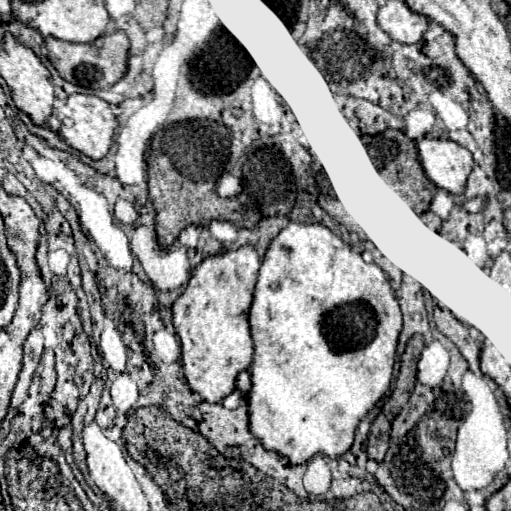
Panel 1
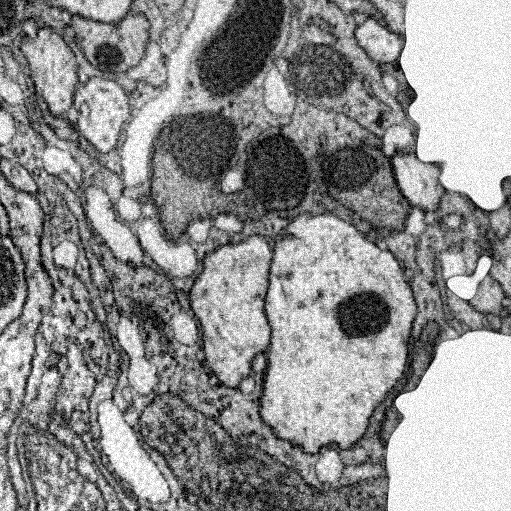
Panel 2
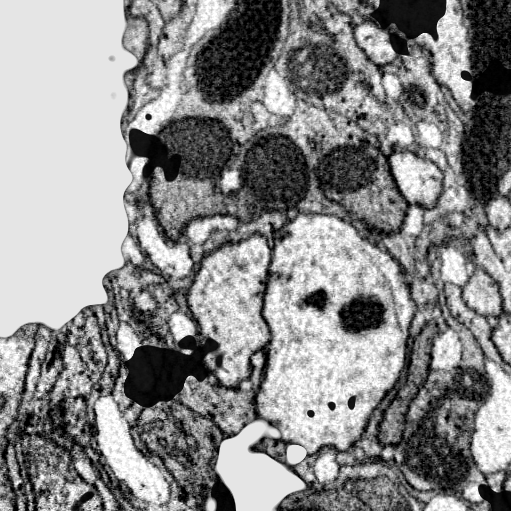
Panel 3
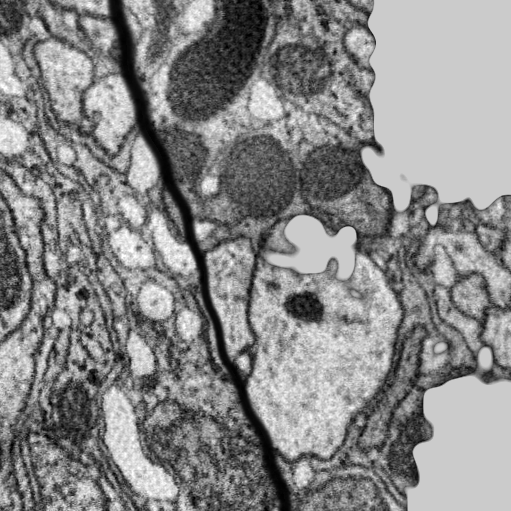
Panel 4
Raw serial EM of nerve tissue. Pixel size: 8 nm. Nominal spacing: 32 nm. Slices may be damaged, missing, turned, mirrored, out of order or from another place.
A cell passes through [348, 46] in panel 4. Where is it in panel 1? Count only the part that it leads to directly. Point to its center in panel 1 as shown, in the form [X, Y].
[395, 16]

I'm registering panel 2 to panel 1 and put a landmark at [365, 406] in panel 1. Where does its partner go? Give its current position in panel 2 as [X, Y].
[381, 393]

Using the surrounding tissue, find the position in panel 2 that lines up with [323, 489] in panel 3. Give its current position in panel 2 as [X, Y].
[323, 489]

